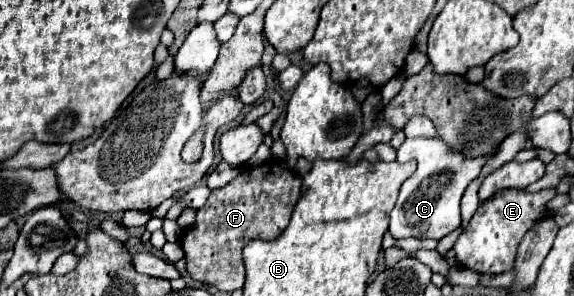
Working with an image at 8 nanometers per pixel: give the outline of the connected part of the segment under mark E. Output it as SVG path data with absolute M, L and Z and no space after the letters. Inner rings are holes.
M555 187L541 189L537 193L529 193L523 189L501 189L497 191L491 199L483 201L475 217L471 219L469 227L459 235L455 241L455 259L461 265L467 265L469 259L473 257L473 271L477 273L487 273L487 275L499 275L505 271L513 269L515 257L517 257L517 247L523 239L523 235L533 229L537 221L543 217L549 217L545 205L557 195Z

